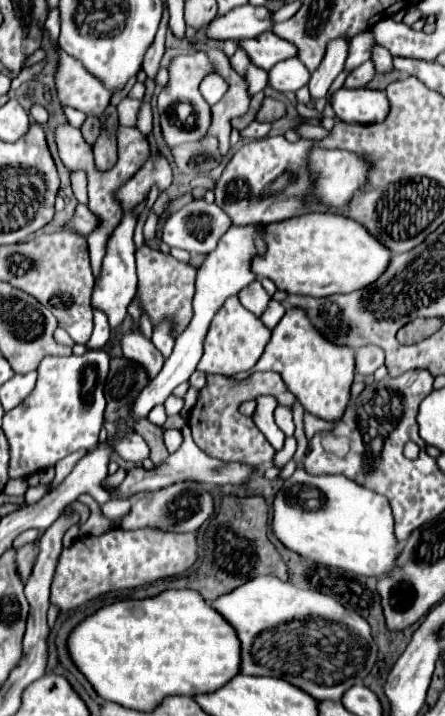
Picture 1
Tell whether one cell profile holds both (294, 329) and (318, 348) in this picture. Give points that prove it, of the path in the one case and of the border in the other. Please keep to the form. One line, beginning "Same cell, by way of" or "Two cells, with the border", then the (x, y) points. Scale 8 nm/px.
Same cell, by way of (309, 336)

